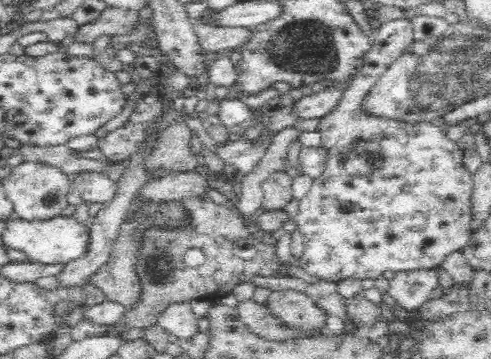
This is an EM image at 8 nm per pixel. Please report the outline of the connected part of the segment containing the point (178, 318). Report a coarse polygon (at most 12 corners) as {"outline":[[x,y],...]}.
{"outline":[[188,302],[170,305],[157,319],[179,341],[199,332]]}

